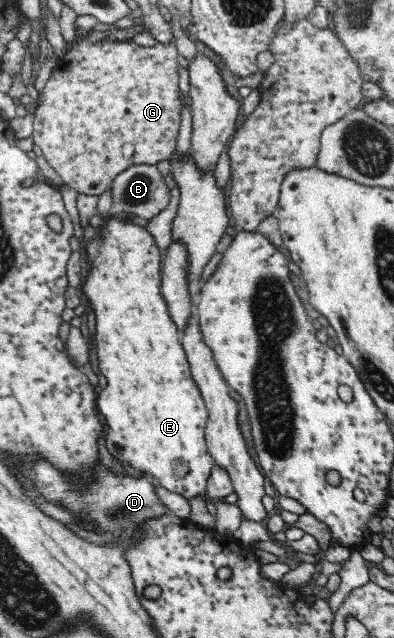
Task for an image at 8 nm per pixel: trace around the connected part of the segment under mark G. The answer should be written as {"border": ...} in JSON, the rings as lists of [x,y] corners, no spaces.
{"border":[[[172,37],[168,43],[158,42],[154,47],[144,47],[136,42],[103,42],[90,44],[90,41],[83,39],[73,45],[65,54],[57,60],[53,71],[47,82],[41,86],[42,101],[37,105],[33,121],[33,139],[36,147],[40,147],[44,159],[54,168],[64,184],[76,189],[78,193],[99,196],[108,189],[122,171],[134,165],[154,165],[161,161],[170,160],[170,155],[177,147],[177,136],[181,125],[181,101],[178,95],[178,58],[175,38]]]}

